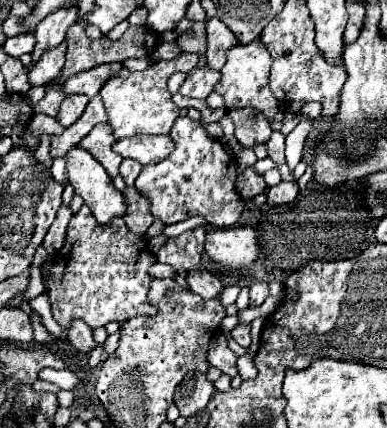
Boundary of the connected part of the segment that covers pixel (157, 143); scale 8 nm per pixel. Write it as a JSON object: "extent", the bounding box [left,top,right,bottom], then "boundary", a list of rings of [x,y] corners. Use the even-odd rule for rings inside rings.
{"extent":[113,135,175,165],"boundary":[[[137,135],[137,137],[125,137],[115,141],[113,151],[121,157],[135,159],[143,165],[147,163],[159,163],[167,155],[171,155],[175,149],[175,143],[169,135]]]}

